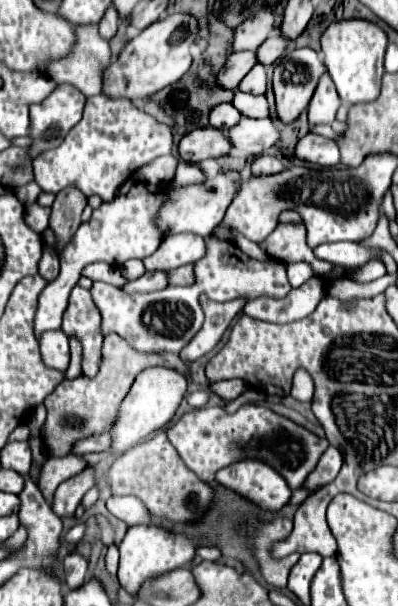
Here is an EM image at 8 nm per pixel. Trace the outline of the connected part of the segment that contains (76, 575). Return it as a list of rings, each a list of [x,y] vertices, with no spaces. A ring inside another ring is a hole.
[[[71,553],[63,559],[63,569],[65,569],[65,583],[69,589],[77,589],[79,585],[85,583],[87,579],[87,559],[81,557],[79,553]]]

